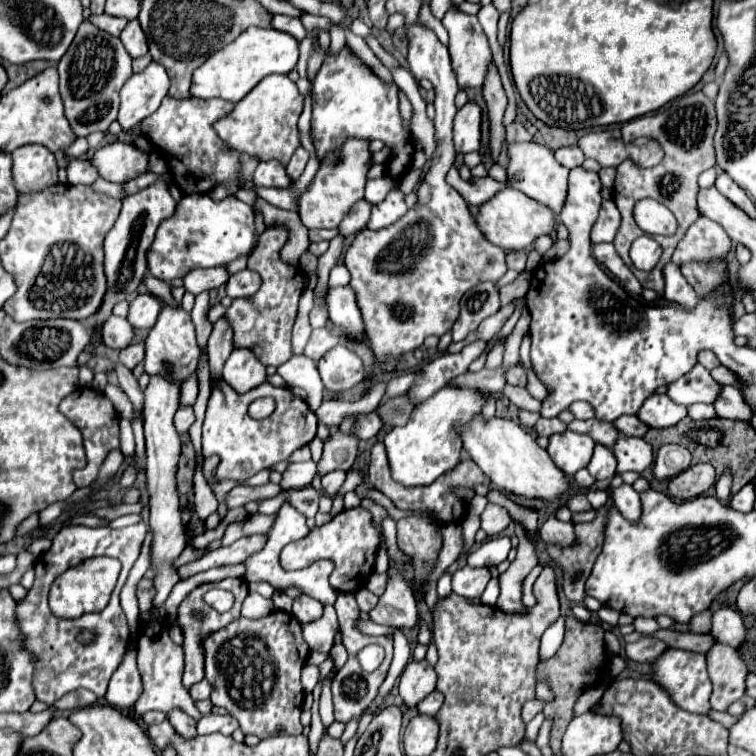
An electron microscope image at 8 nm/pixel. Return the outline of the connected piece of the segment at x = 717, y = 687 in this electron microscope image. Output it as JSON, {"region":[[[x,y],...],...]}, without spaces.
{"region":[[[716,642],[706,654],[708,674],[714,684],[710,706],[712,710],[726,712],[732,702],[744,696],[746,692],[746,664],[736,652],[736,648]]]}

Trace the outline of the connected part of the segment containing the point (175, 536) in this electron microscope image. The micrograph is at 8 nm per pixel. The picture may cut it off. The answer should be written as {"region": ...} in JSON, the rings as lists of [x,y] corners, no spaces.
{"region":[[[152,376],[144,390],[144,436],[146,436],[146,474],[148,474],[148,492],[150,492],[150,528],[158,534],[154,538],[154,564],[158,570],[154,578],[156,598],[154,606],[160,606],[172,586],[176,584],[176,572],[172,570],[172,560],[180,556],[186,546],[186,530],[180,524],[180,496],[176,492],[176,464],[180,456],[180,438],[174,428],[174,414],[180,406],[180,382],[166,376]]]}

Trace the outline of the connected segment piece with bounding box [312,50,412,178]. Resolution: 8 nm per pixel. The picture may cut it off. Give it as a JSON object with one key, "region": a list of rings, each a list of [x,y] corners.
{"region":[[[342,50],[338,56],[328,56],[314,80],[312,88],[312,100],[314,100],[314,112],[312,112],[312,134],[314,134],[314,146],[318,158],[324,158],[326,152],[334,150],[334,146],[340,146],[346,138],[368,138],[368,140],[382,140],[388,148],[392,148],[392,154],[396,156],[400,152],[400,164],[390,164],[390,176],[400,178],[412,158],[412,144],[410,144],[410,134],[402,130],[402,120],[398,112],[398,86],[396,84],[386,84],[382,82],[370,68],[360,60],[354,58],[348,50]]]}

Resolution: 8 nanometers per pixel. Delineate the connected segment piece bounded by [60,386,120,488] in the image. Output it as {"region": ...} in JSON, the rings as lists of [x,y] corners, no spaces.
{"region":[[[80,386],[70,396],[66,396],[60,402],[60,412],[64,416],[68,416],[84,436],[84,448],[86,448],[86,456],[88,456],[88,466],[84,470],[74,472],[74,482],[76,482],[78,488],[90,486],[98,478],[100,466],[106,460],[106,456],[112,450],[120,448],[120,424],[118,424],[120,418],[116,414],[112,402],[104,396],[104,392],[94,390],[94,388],[86,388],[86,386]]]}

